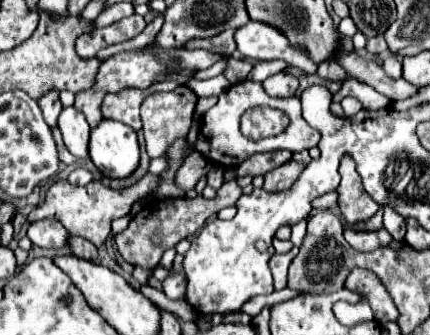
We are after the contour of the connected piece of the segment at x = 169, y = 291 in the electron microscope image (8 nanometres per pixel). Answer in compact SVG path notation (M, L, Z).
M174 273L174 275L168 275L162 283L162 291L168 299L180 299L186 289L186 275L184 273Z

